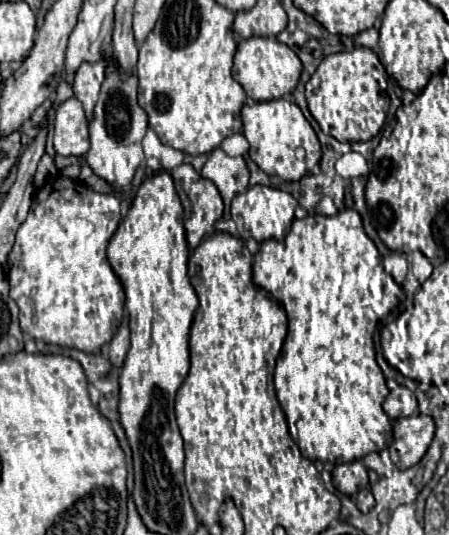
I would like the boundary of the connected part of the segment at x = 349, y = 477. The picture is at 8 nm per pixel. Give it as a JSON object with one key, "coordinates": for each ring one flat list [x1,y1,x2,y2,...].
{"coordinates":[[352,461,352,463,338,465,338,467,332,471,332,483,334,483,334,487,336,487,340,493,354,497,360,489,368,487,366,467,362,465,362,461]]}

